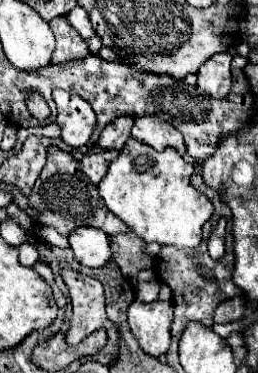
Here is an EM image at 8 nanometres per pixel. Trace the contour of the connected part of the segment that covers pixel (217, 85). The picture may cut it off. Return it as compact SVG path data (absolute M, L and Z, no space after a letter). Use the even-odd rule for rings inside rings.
M217 53L215 57L208 59L198 71L197 86L215 99L225 99L231 91L229 63L229 53Z

